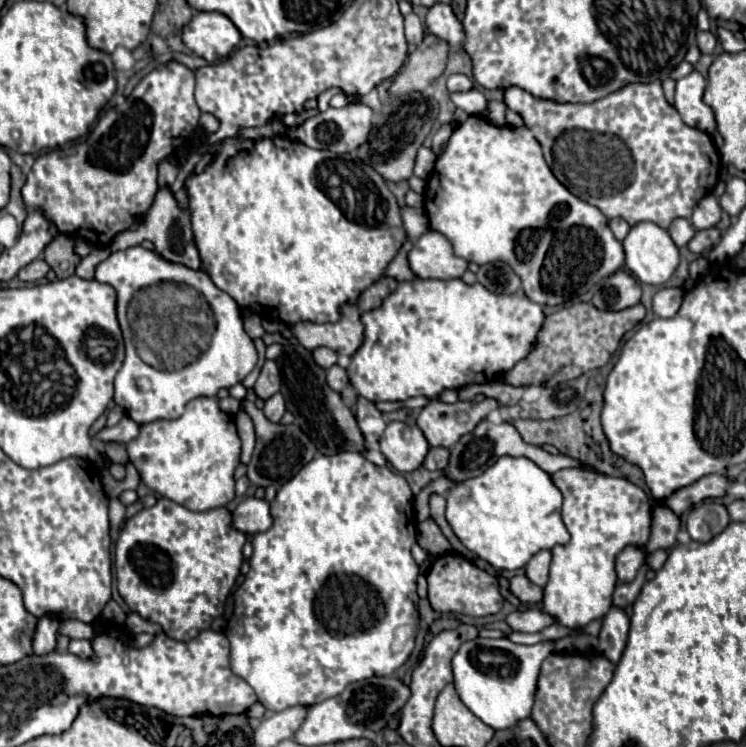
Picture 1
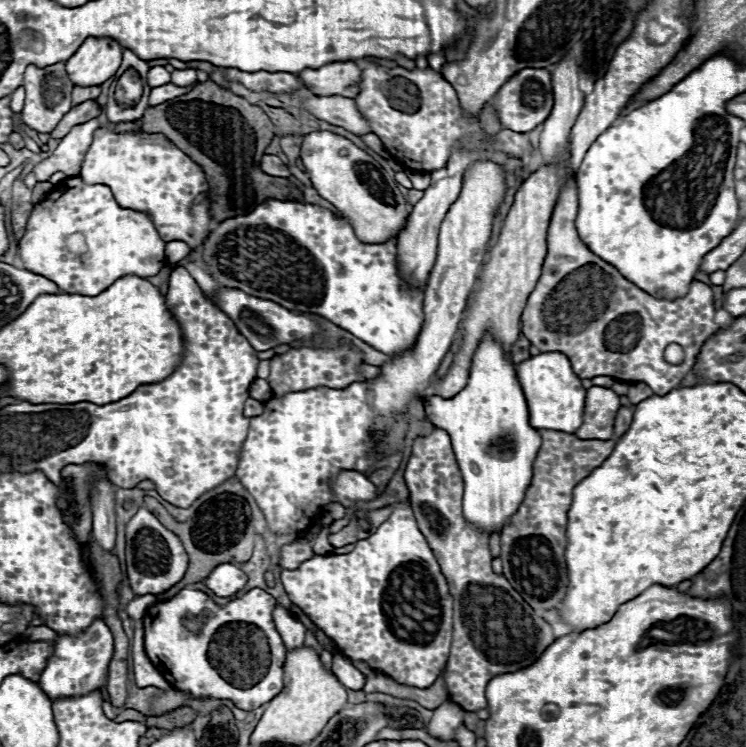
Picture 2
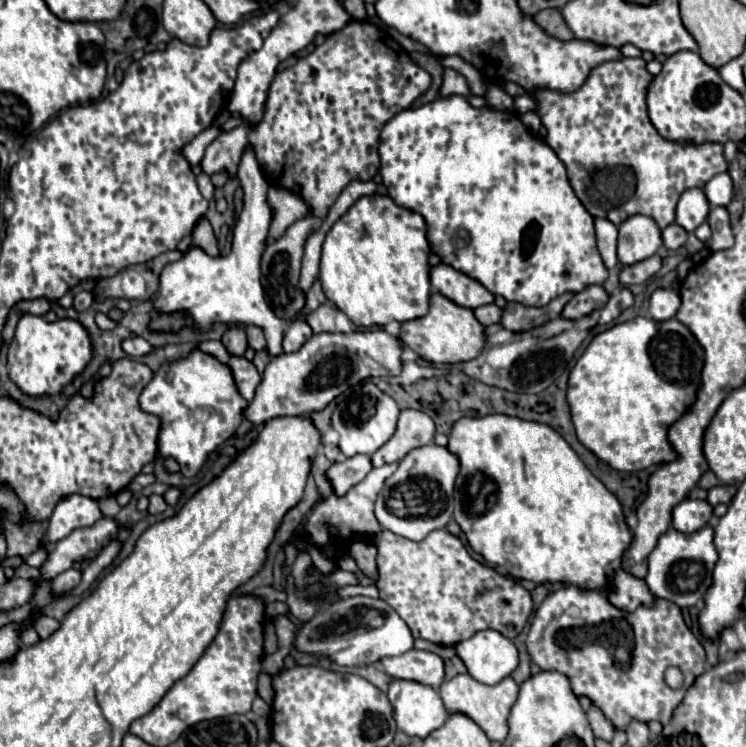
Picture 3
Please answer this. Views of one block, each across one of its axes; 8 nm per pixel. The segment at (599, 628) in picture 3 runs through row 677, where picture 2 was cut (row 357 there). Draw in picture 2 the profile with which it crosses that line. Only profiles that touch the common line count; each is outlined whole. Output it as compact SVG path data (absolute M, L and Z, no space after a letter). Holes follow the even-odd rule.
M570 180L560 192L556 212L552 214L550 220L548 256L544 260L542 276L526 302L522 314L524 316L522 334L540 352L562 352L564 356L568 356L574 372L582 380L596 378L596 376L612 376L614 380L620 382L644 382L654 390L654 394L664 396L668 394L668 390L676 388L680 380L692 370L704 342L720 330L720 326L714 322L716 310L714 310L712 288L704 282L692 282L690 292L684 298L676 298L676 300L660 300L642 292L632 282L622 278L616 268L600 260L584 246L574 226L576 214L578 214L578 190L576 190L576 182ZM668 344L680 344L684 348L682 364L672 366L664 360L664 350Z

